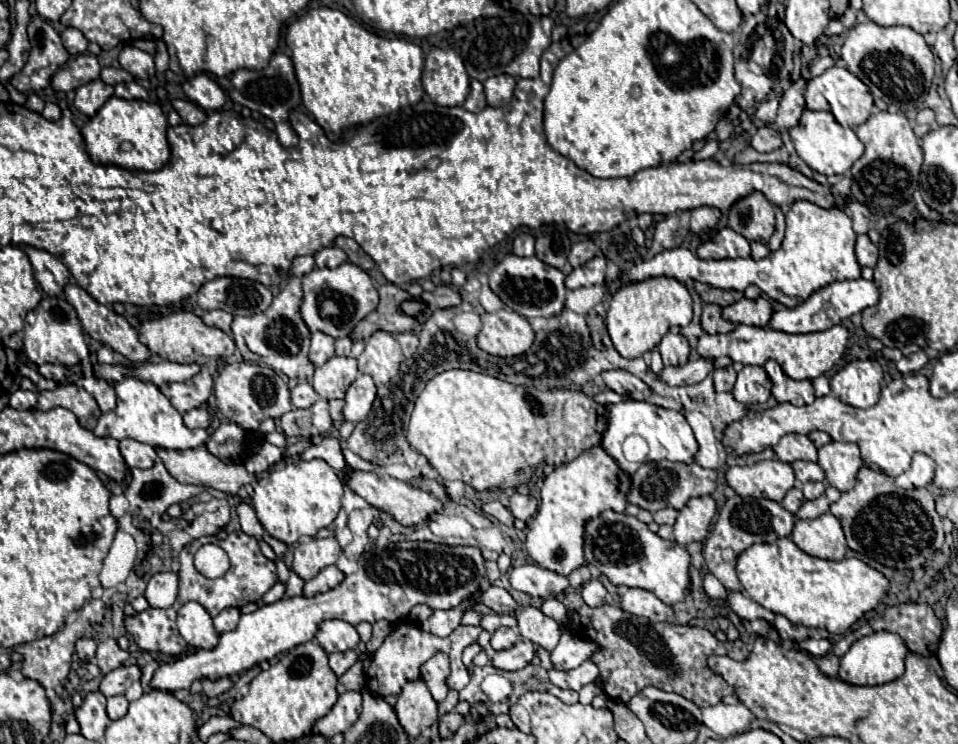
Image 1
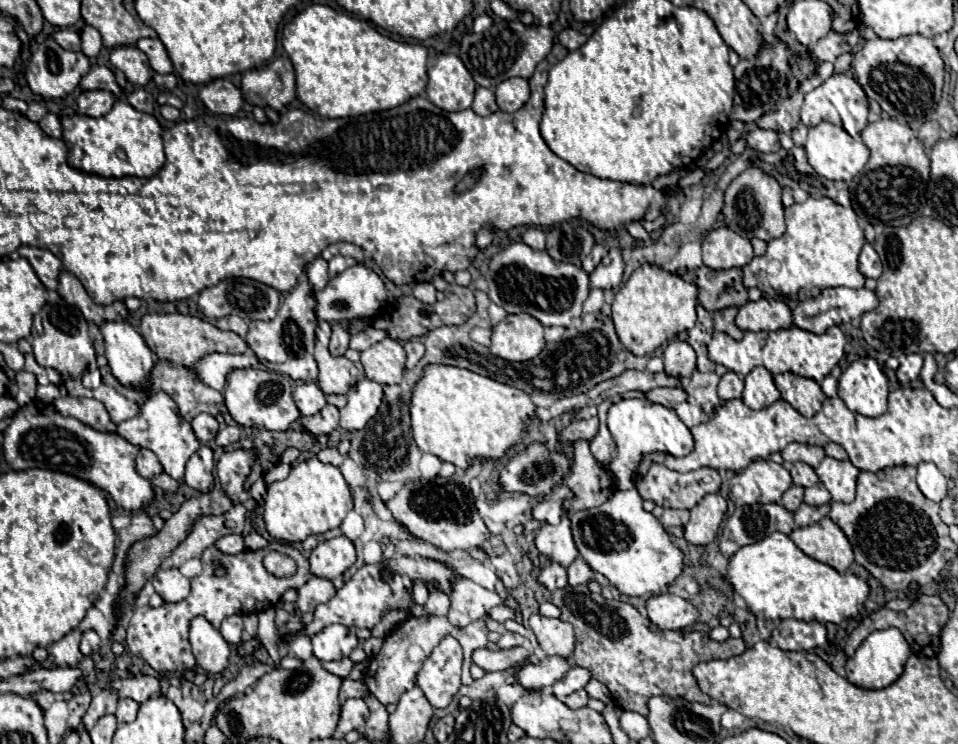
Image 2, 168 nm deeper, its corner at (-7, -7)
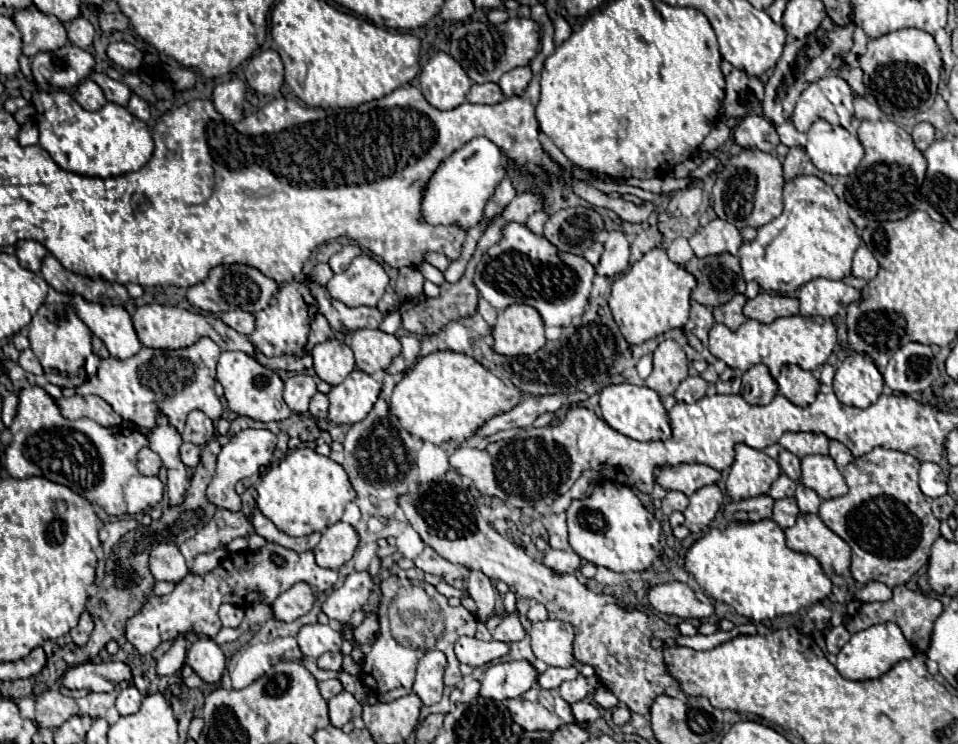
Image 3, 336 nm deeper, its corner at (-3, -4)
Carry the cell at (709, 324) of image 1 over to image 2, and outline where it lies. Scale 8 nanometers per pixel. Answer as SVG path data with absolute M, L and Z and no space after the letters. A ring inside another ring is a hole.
M724 308L720 312L714 312L712 318L714 318L714 330L718 332L724 332L728 336L732 336L734 340L742 340L744 332L740 328L736 328L734 324L734 318L736 318L736 308Z

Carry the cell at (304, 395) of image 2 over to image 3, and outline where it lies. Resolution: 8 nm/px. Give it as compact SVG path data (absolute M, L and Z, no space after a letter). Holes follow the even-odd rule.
M292 375L284 387L284 401L296 413L308 413L308 403L316 393L316 379L310 375Z

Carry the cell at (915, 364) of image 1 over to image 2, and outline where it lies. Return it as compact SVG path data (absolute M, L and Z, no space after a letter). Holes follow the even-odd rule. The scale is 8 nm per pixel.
M910 354L910 356L906 356L904 364L900 364L896 374L898 374L898 378L916 380L920 376L920 370L922 370L922 356L920 354Z

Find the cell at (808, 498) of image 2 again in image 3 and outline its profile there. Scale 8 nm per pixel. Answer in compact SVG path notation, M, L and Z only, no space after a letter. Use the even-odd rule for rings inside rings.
M802 483L796 487L796 503L798 503L798 509L800 513L818 513L818 507L820 507L820 497L816 491L804 487Z

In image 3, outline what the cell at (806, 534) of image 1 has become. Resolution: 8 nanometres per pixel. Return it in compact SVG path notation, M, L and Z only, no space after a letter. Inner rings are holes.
M800 515L794 527L784 529L786 545L792 551L808 553L818 559L826 575L842 575L850 567L850 547L830 531L818 515Z

